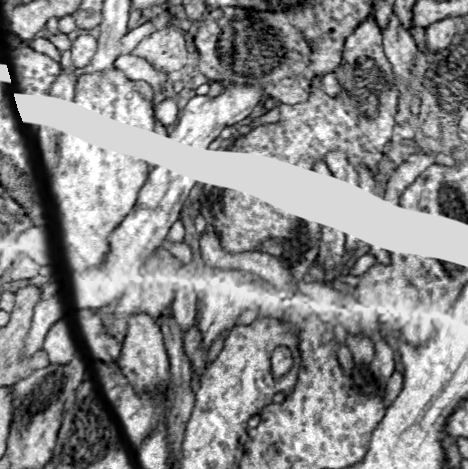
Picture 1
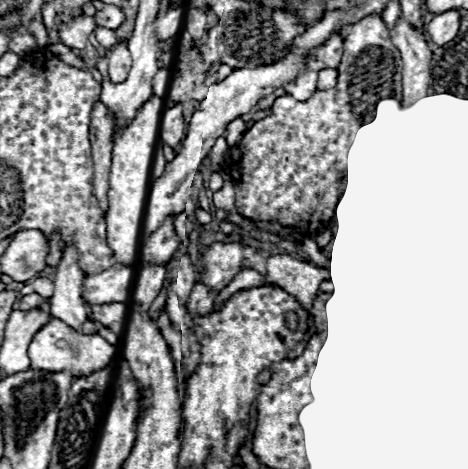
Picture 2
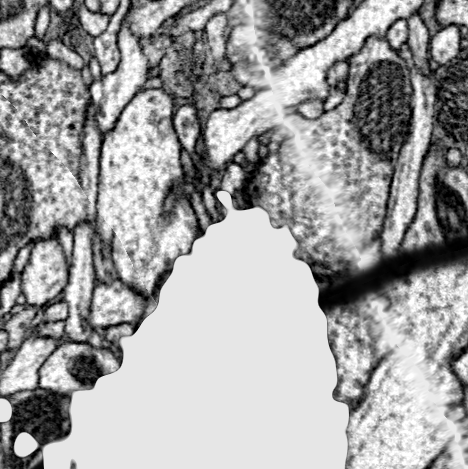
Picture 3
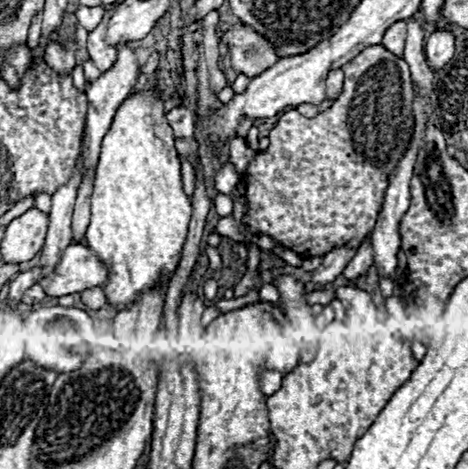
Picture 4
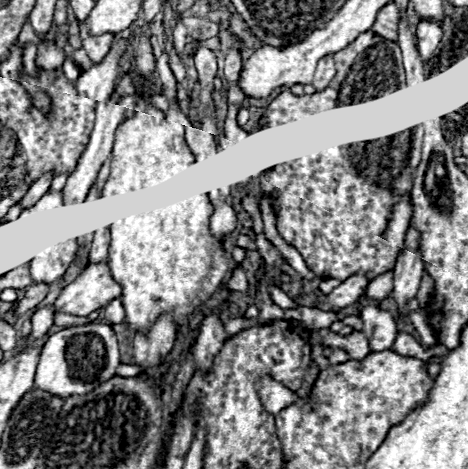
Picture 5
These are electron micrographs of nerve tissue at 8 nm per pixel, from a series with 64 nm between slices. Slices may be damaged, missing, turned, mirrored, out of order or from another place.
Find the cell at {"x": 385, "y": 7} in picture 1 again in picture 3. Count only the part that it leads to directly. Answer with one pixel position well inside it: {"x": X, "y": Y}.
{"x": 398, "y": 34}

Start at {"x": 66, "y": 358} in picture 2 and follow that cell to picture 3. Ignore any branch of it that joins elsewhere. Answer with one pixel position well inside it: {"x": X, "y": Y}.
{"x": 76, "y": 371}

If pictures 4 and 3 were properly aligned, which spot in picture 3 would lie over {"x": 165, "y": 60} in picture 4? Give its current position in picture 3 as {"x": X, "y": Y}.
{"x": 170, "y": 64}

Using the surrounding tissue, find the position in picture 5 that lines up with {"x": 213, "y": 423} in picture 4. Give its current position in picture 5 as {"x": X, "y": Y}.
{"x": 223, "y": 442}

